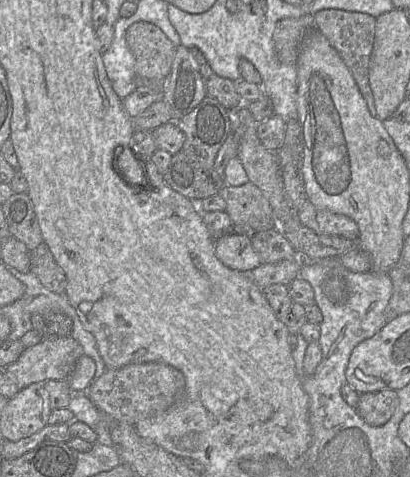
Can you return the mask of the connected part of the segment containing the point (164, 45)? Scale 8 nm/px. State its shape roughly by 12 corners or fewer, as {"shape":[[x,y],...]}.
{"shape":[[156,25],[126,30],[136,75],[166,79],[176,46]]}

